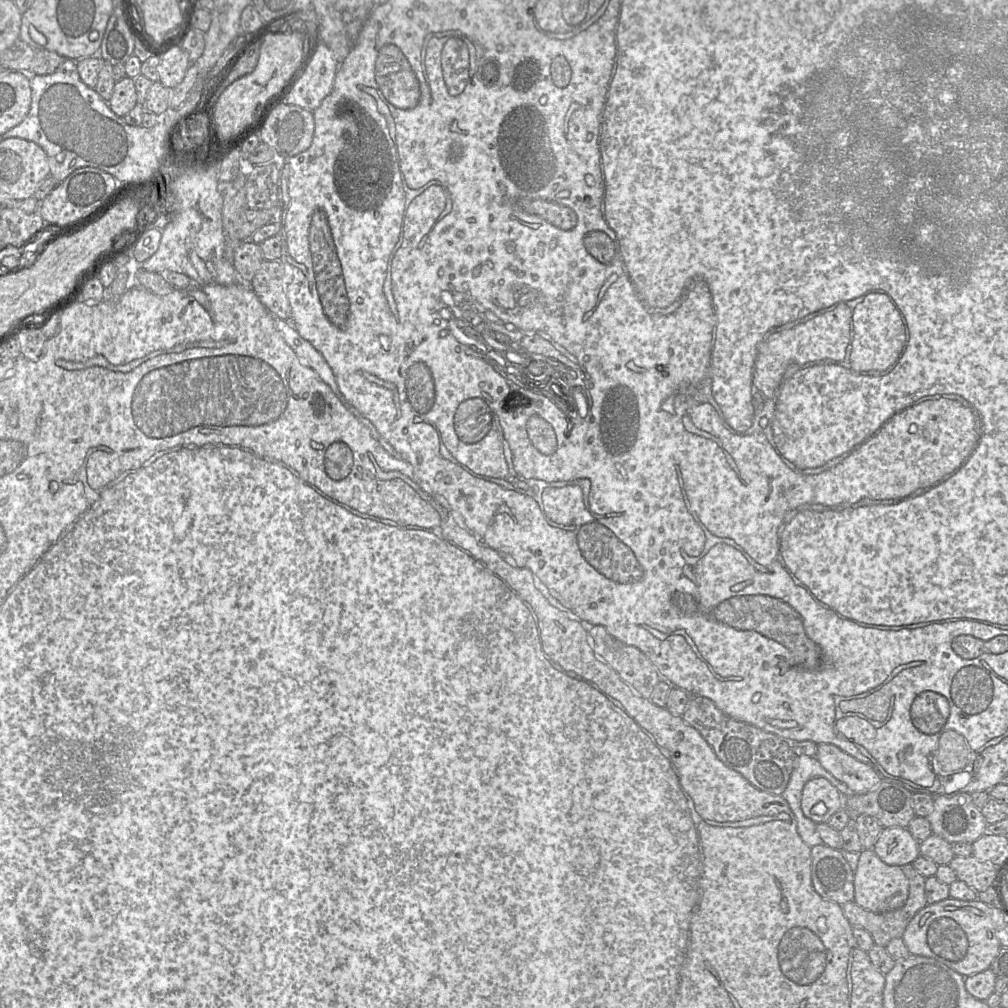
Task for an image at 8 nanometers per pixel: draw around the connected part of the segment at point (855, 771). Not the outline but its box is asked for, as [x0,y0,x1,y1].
[815,744,881,794]

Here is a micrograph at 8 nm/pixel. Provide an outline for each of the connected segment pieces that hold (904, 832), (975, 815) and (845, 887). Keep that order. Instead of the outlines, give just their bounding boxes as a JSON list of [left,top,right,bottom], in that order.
[[873,828,920,867],[927,795,987,844],[811,843,854,905]]

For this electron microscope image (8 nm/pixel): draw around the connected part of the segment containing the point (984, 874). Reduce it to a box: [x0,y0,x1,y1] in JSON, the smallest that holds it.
[949,856,995,893]

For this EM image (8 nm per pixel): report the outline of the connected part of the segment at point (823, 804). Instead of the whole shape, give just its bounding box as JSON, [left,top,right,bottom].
[801,777,844,823]

